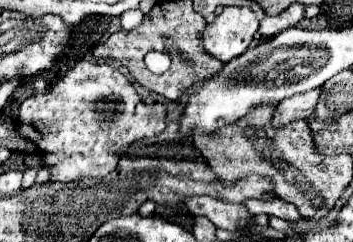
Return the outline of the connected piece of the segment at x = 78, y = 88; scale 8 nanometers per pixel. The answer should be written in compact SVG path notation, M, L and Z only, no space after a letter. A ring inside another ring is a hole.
M81 59L69 69L63 77L59 77L49 91L31 95L21 103L19 111L19 125L17 131L21 137L31 139L39 151L45 155L45 165L53 167L51 181L75 181L83 177L103 177L109 175L119 161L119 155L125 151L127 145L141 137L157 135L165 129L165 109L161 107L147 107L133 83L115 67L107 63L95 63Z

